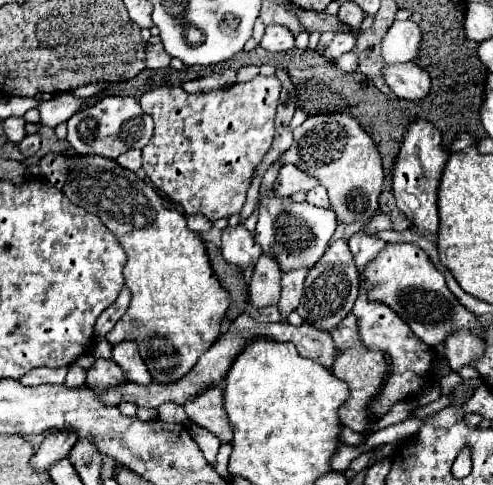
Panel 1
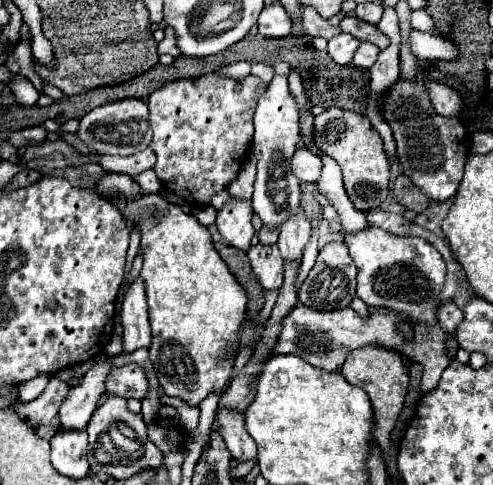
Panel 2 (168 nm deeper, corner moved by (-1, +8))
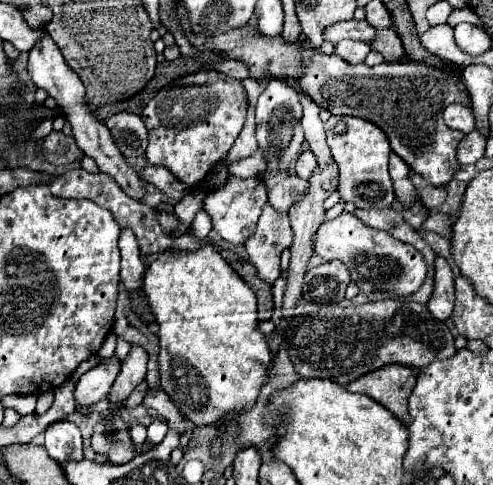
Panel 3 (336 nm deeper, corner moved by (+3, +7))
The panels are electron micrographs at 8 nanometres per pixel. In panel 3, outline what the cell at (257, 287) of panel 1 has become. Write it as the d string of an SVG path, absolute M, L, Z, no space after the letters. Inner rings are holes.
M270 203L262 207L256 231L246 241L250 263L258 269L258 277L274 283L280 277L280 255L292 245L292 227L288 213L276 211Z

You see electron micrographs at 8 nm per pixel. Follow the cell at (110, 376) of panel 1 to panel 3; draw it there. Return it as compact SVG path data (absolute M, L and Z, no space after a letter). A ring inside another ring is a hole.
M162 391L158 393L146 393L146 401L142 401L142 405L148 409L148 413L152 413L152 417L156 419L166 419L166 423L176 429L180 435L186 433L186 417L180 413L180 409L170 401L170 397Z

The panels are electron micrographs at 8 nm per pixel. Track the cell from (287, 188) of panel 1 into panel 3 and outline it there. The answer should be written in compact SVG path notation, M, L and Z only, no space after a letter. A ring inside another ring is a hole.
M304 151L298 161L296 161L296 173L302 177L302 179L310 179L310 173L314 171L314 165L316 165L316 157L312 151Z

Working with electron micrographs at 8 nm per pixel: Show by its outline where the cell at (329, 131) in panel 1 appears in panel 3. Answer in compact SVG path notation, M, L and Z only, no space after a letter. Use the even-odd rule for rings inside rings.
M330 117L324 123L328 147L340 167L338 193L342 201L352 201L360 209L386 209L394 201L392 179L388 173L390 143L380 127L360 117Z

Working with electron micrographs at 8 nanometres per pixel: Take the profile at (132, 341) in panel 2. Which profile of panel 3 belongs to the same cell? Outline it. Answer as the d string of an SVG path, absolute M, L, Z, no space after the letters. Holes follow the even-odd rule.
M122 229L120 231L120 241L118 241L120 253L122 253L122 271L120 277L130 293L134 293L140 287L140 277L144 273L144 263L140 259L140 247L136 241L136 235L132 229Z

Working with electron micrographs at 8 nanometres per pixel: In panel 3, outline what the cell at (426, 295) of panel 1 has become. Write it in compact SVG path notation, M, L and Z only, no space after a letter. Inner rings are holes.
M342 213L336 219L326 219L316 231L314 251L324 261L340 259L344 265L348 265L354 283L366 293L380 289L396 295L410 295L420 289L426 277L426 263L412 245L406 245L384 231L364 225L352 213Z

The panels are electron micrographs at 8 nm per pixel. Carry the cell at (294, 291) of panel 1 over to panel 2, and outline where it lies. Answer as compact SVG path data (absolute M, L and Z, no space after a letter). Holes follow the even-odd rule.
M298 212L298 216L294 216L294 220L288 220L280 230L278 248L280 248L282 258L286 262L300 260L306 244L310 242L310 238L312 238L310 220L306 218L304 212Z

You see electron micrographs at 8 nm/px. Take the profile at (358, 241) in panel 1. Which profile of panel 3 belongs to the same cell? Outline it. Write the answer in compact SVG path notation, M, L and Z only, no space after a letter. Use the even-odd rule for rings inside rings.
M300 93L300 101L304 107L304 117L302 117L302 129L304 129L304 137L306 143L310 147L310 151L316 155L318 163L332 159L332 153L326 145L326 135L324 135L324 123L318 117L320 107L314 105L304 93Z

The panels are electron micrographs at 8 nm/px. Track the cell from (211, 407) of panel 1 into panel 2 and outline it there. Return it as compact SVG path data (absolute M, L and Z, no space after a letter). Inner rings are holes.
M218 408L214 414L212 430L216 430L224 438L228 450L232 452L232 456L236 460L240 460L240 462L256 460L254 440L244 428L242 412L238 412L234 408Z

